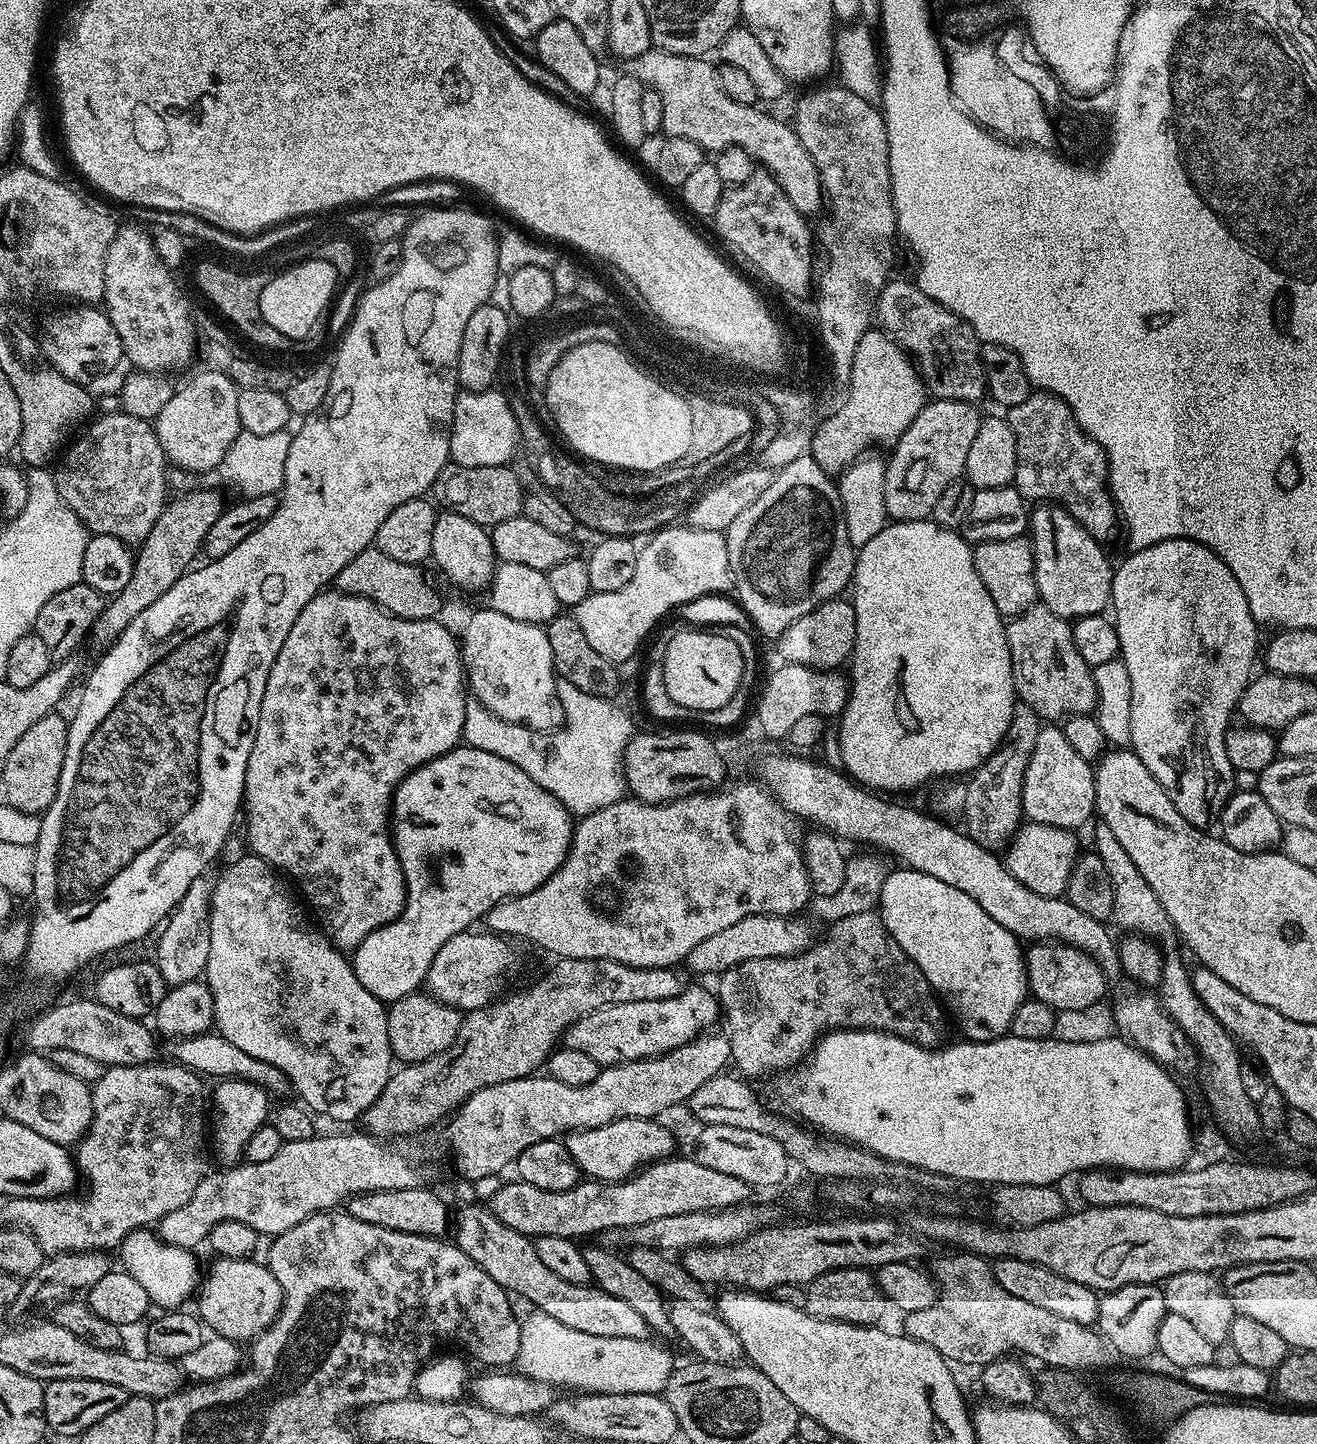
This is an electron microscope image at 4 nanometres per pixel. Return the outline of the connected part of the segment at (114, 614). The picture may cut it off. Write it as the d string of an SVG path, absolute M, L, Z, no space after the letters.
M200 488L177 500L172 498L167 501L150 534L138 545L130 582L126 582L117 596L105 603L98 622L92 627L91 643L96 643L100 650L107 649L122 635L126 626L130 626L130 622L134 622L142 610L146 610L146 606L154 606L154 602L158 602L158 598L162 598L162 594L166 594L166 590L170 590L170 586L174 586L174 582L178 582L178 578L193 567L192 559L201 555L206 534L210 534L210 526L218 522L225 507L226 500L212 488Z

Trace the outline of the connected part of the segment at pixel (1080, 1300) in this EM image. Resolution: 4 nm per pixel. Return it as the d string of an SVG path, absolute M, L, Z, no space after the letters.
M1005 1256L992 1264L992 1273L998 1286L1002 1286L1002 1290L1007 1290L1009 1294L1014 1294L1014 1298L1022 1298L1041 1310L1051 1310L1061 1318L1067 1318L1069 1322L1092 1326L1100 1319L1100 1296L1097 1293L1082 1286L1082 1282L1074 1282L1070 1278L1062 1278L1062 1274L1054 1274L1054 1270L1046 1270L1041 1264Z

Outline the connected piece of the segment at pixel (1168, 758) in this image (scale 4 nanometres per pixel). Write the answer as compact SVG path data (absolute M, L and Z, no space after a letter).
M1182 538L1163 540L1154 546L1137 548L1127 554L1129 556L1121 564L1115 565L1112 574L1110 608L1111 611L1116 611L1114 623L1120 643L1120 656L1128 671L1130 738L1132 739L1130 748L1138 758L1142 758L1146 770L1150 770L1150 774L1154 774L1154 778L1158 778L1158 786L1162 786L1162 790L1166 790L1170 802L1174 802L1174 810L1178 810L1178 814L1182 814L1182 818L1186 818L1186 822L1190 822L1196 828L1207 829L1208 823L1211 820L1213 823L1214 814L1221 811L1222 802L1228 799L1234 788L1231 784L1234 769L1230 766L1230 758L1226 758L1224 733L1230 727L1228 719L1237 711L1240 696L1254 676L1252 663L1255 660L1257 663L1258 660L1258 644L1256 648L1258 625L1250 614L1250 606L1246 602L1246 594L1242 594L1242 586L1238 586L1238 578L1234 578L1234 574L1230 574L1230 566L1226 566L1226 562L1222 562L1222 558L1218 558L1218 554L1214 554L1204 544L1199 544L1197 540L1183 540Z

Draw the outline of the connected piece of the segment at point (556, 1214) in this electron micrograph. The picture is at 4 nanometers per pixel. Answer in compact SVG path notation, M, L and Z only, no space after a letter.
M655 1160L626 1180L606 1184L585 1179L570 1190L538 1190L530 1182L517 1179L516 1184L504 1184L492 1196L490 1207L506 1226L518 1230L523 1236L557 1236L576 1240L610 1230L654 1222L654 1218L670 1218L674 1214L691 1212L717 1212L720 1208L739 1208L749 1199L750 1187L733 1175L710 1170L697 1160Z

